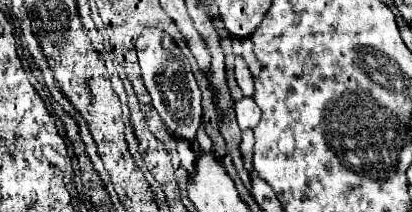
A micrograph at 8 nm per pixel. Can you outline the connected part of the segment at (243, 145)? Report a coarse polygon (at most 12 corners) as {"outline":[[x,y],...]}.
{"outline":[[252,129],[242,131],[239,150],[248,174],[253,170],[255,143]]}

